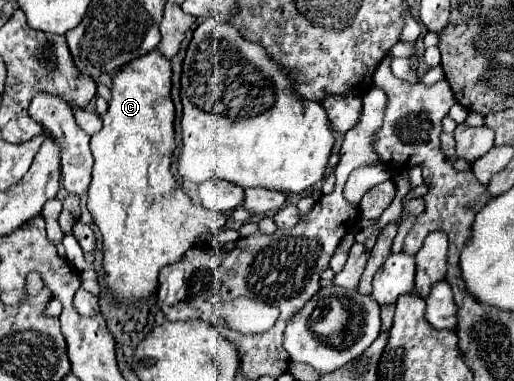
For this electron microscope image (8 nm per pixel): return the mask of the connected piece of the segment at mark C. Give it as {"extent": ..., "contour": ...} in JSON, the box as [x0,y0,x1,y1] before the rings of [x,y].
{"extent":[88,50,228,306],"contour":[[[158,50],[120,68],[112,76],[108,110],[100,116],[102,130],[90,142],[94,170],[88,210],[104,240],[106,286],[126,306],[134,306],[138,298],[148,298],[158,286],[162,266],[178,262],[200,234],[216,236],[228,220],[220,212],[194,206],[170,174],[170,156],[176,148],[170,76],[170,60]]]}

